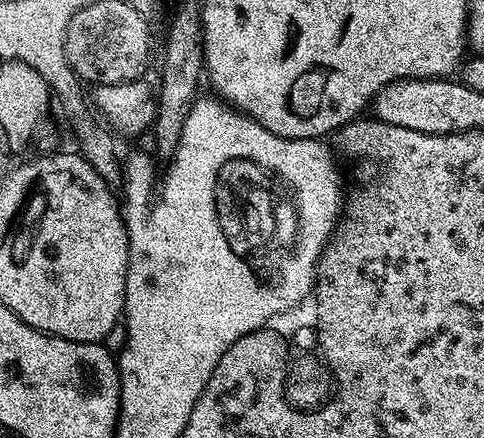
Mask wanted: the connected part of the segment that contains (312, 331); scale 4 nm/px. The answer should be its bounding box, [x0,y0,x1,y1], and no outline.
[267,300,343,415]

